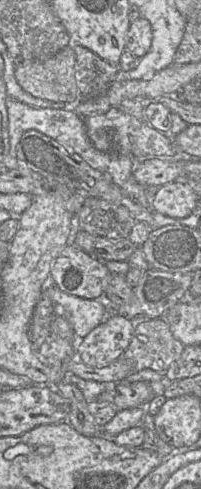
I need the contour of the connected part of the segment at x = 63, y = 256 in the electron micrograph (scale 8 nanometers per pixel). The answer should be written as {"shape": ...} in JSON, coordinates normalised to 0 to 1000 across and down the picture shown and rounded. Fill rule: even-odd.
{"shape":[[[343,497],[259,538],[249,571],[308,597],[478,611],[512,607],[522,569],[542,560],[502,532]]]}

